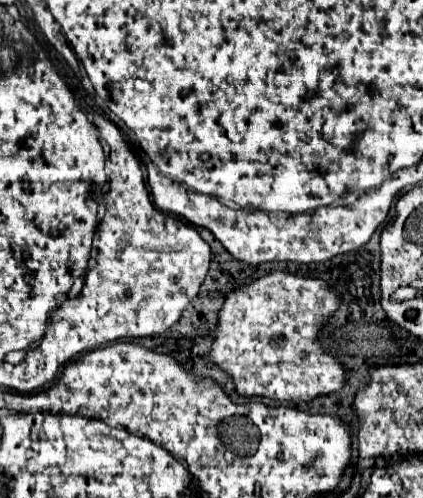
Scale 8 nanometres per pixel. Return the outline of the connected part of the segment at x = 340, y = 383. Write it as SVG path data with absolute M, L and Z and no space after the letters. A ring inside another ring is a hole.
M272 271L248 285L228 291L218 313L210 361L230 375L240 397L272 397L282 401L312 401L340 391L346 383L342 361L320 347L318 333L340 307L340 293L322 279L302 277L286 271Z

